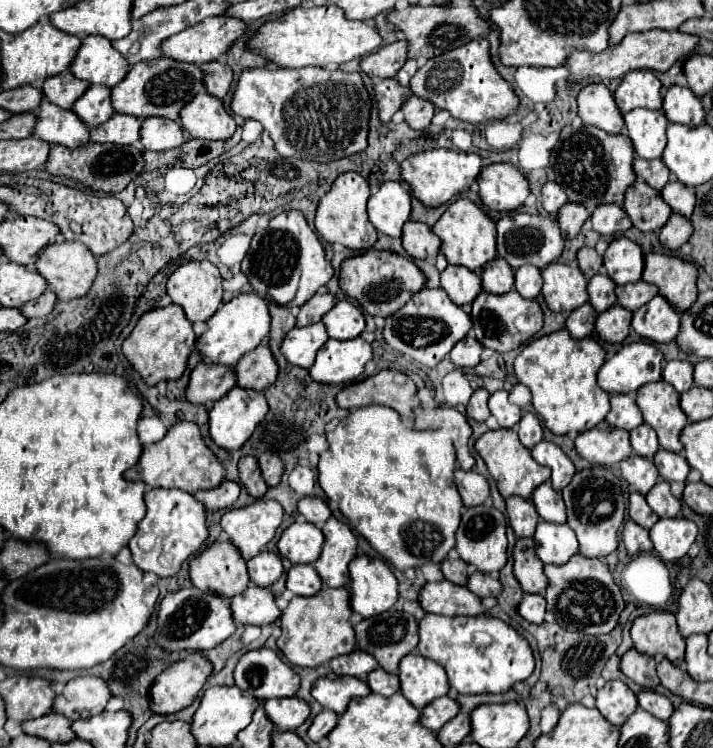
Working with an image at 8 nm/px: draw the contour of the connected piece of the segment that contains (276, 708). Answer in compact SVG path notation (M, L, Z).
M300 697L268 699L264 709L278 729L298 729L310 715L310 705Z

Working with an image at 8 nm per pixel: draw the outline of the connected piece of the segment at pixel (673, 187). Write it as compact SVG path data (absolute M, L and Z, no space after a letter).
M670 181L664 189L662 189L662 197L664 201L672 207L674 213L680 213L684 217L690 217L696 205L696 195L694 189L678 183L678 181Z

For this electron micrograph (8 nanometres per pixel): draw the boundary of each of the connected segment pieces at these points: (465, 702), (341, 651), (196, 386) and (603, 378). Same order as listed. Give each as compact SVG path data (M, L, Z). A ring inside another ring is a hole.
M454 695L458 701L460 701L460 705L462 705L462 713L470 713L472 709L476 709L480 703L488 703L488 699L490 699L490 695Z
M324 587L314 597L294 597L280 617L282 635L278 637L278 649L292 665L298 667L318 667L338 655L346 655L356 647L356 635L350 625L350 615L352 611L348 587Z
M200 361L190 375L186 397L194 405L204 405L206 401L218 401L234 385L236 385L236 379L234 379L232 367L222 367L216 363Z
M644 341L624 345L598 371L598 385L614 393L634 393L646 383L662 379L662 351Z

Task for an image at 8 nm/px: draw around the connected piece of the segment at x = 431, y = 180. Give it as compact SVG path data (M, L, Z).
M432 149L408 157L402 163L402 179L410 185L412 195L428 207L438 207L468 189L482 169L482 157L476 153L460 153L448 149Z

